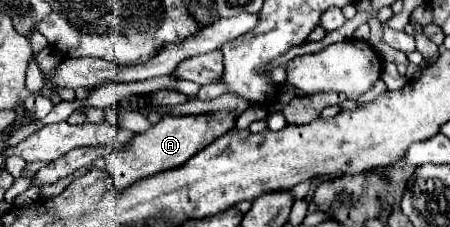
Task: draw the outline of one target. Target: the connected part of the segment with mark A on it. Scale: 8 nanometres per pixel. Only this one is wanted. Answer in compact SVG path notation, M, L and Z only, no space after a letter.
M219 111L219 113L209 113L209 115L187 115L187 117L161 117L159 123L155 123L151 129L145 133L139 133L131 139L129 147L123 151L113 151L105 157L107 169L113 177L113 185L117 191L127 189L139 179L157 175L167 169L181 167L185 161L189 161L195 153L199 153L203 147L213 143L217 137L233 129L235 117L229 111Z

